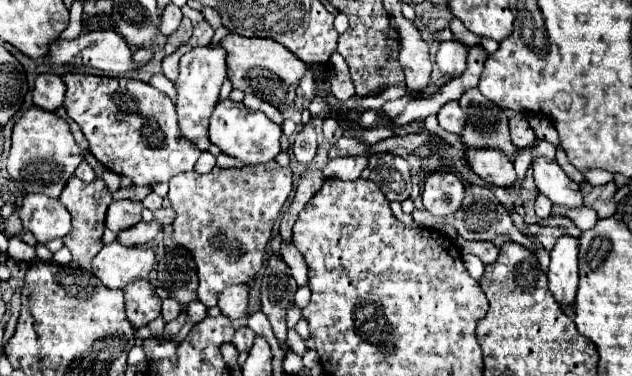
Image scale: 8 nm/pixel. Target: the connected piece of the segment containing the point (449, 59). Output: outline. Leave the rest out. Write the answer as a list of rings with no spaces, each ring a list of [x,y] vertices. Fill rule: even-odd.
[[[458,40],[440,42],[436,52],[436,66],[444,76],[456,78],[466,70],[466,56],[468,56],[468,48],[462,42]]]

